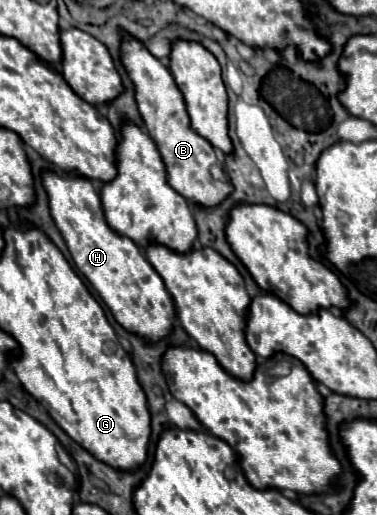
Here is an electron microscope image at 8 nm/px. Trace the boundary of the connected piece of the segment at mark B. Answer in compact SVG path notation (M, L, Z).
M123 34L121 60L123 60L123 66L129 74L129 78L135 84L135 100L137 100L141 118L145 122L147 134L155 142L157 150L161 152L163 162L167 166L169 186L175 192L179 192L185 200L189 200L191 204L219 206L219 202L223 202L227 198L227 194L231 194L231 190L233 190L231 180L229 178L217 180L211 176L211 166L219 166L219 168L223 168L223 166L219 162L215 148L191 128L191 120L187 116L187 106L183 102L183 94L175 86L175 80L173 80L169 68L165 68L153 54L149 54L139 40L135 40L127 34Z

